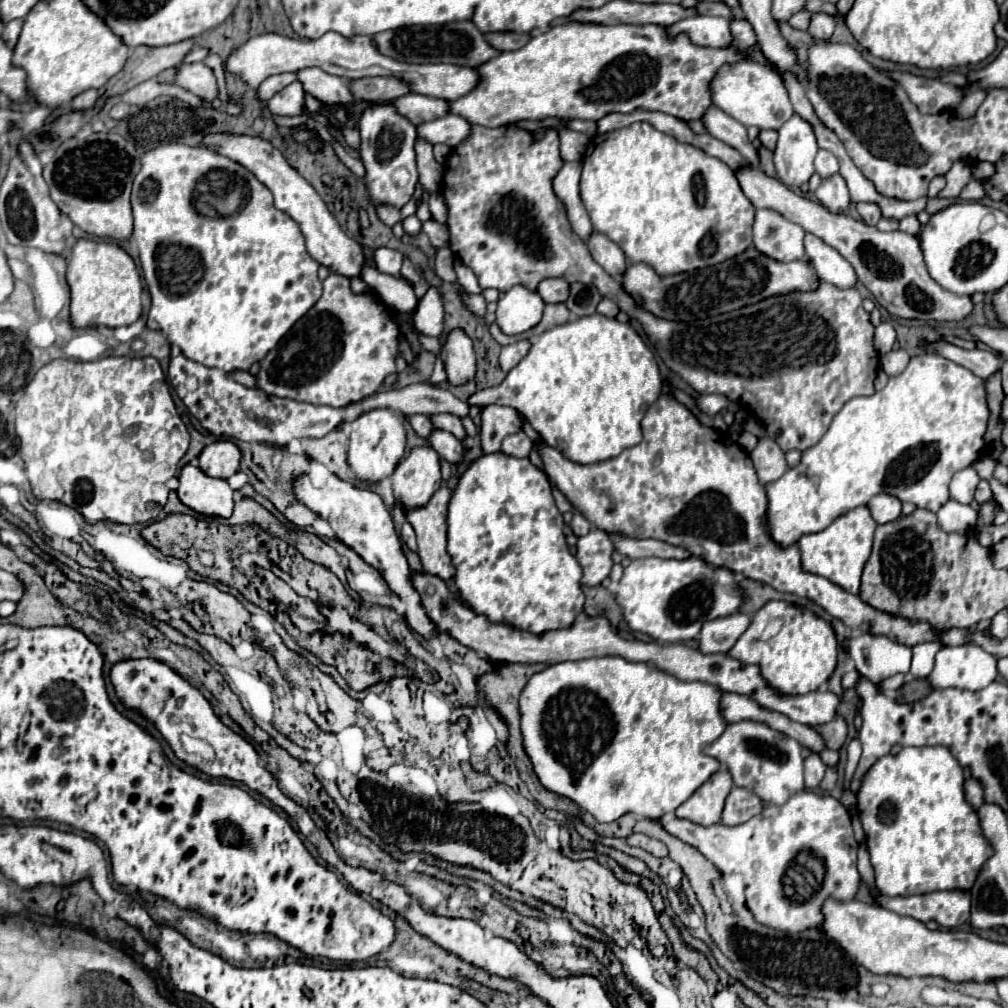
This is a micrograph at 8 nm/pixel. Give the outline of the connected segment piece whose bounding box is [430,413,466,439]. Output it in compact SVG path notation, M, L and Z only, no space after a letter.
M442 413L442 415L430 415L430 421L434 423L436 429L444 429L448 433L452 433L454 437L458 439L464 439L466 437L466 431L460 423L460 417L456 415L450 415L450 413Z

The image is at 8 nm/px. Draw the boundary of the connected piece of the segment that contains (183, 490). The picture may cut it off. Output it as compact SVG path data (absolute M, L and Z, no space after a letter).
M184 465L180 471L180 487L176 489L178 499L206 517L228 519L234 507L234 491L224 479L208 477L194 465Z

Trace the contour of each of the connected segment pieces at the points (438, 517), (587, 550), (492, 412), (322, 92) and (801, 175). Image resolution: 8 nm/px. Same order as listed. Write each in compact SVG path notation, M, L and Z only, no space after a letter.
M440 487L428 505L420 509L408 509L406 519L418 537L418 555L428 575L438 575L444 581L454 577L454 565L446 553L446 513L452 491Z
M592 529L588 535L578 539L578 553L576 559L582 567L582 583L584 585L600 585L610 569L612 569L612 551L614 551L614 543L612 539L600 531L600 529Z
M486 405L480 411L480 443L482 453L500 451L502 439L522 429L518 413L512 407Z
M306 67L302 71L296 71L298 81L302 83L304 91L314 95L322 103L352 103L352 93L348 89L348 83L342 77L330 75L322 71L320 67Z
M794 113L778 133L780 137L774 151L776 173L788 187L800 187L814 175L814 155L818 151L814 131L810 123Z

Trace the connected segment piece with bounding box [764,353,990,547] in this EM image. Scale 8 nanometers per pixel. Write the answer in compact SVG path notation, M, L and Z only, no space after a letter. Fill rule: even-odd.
M934 353L912 357L904 373L890 377L882 391L876 391L870 397L850 399L836 413L824 437L802 451L800 463L788 469L774 483L766 485L768 511L764 515L764 527L768 535L780 547L790 547L798 543L802 535L826 529L836 517L854 507L866 505L878 493L888 493L900 501L910 501L916 507L936 513L950 499L948 483L954 473L970 467L986 453L984 433L988 415L984 381L972 371L966 371L964 367Z

